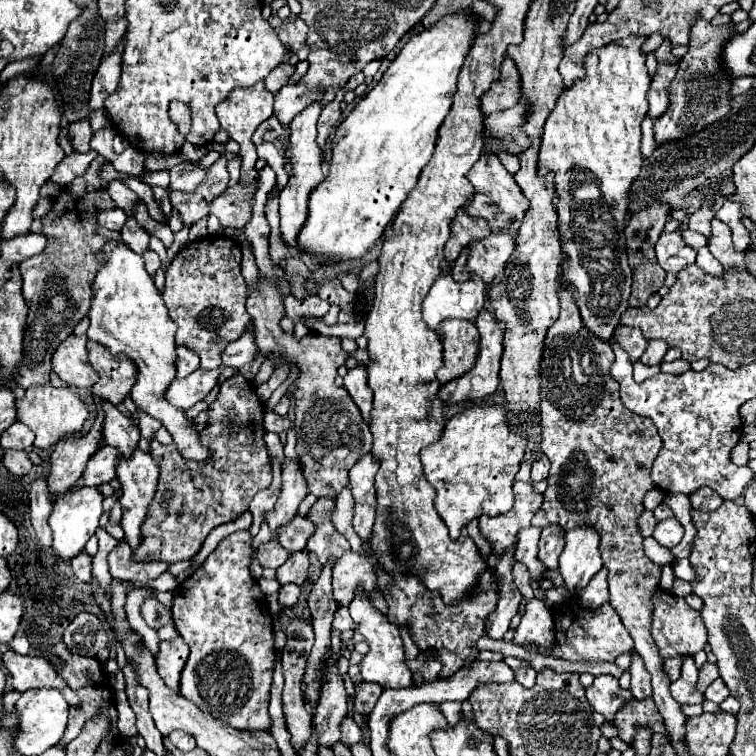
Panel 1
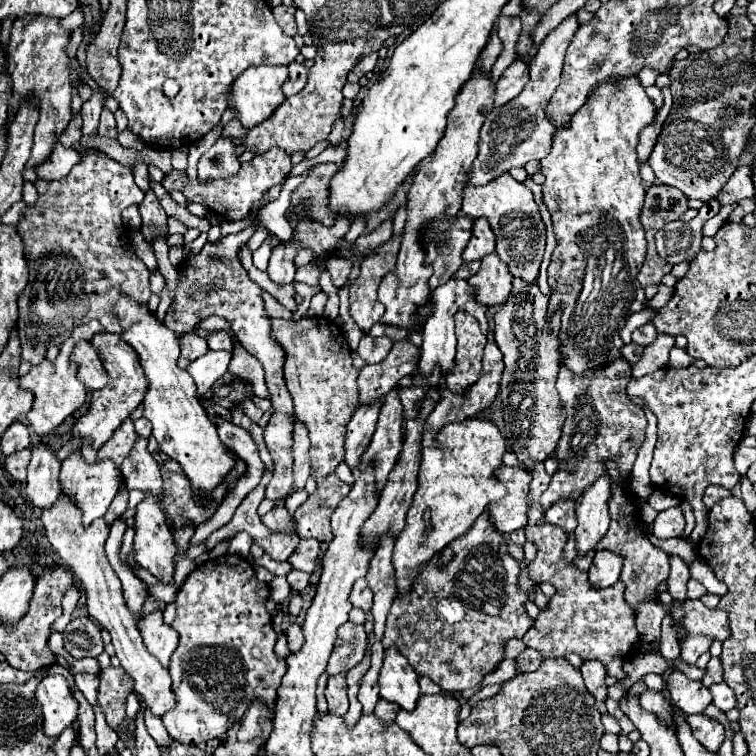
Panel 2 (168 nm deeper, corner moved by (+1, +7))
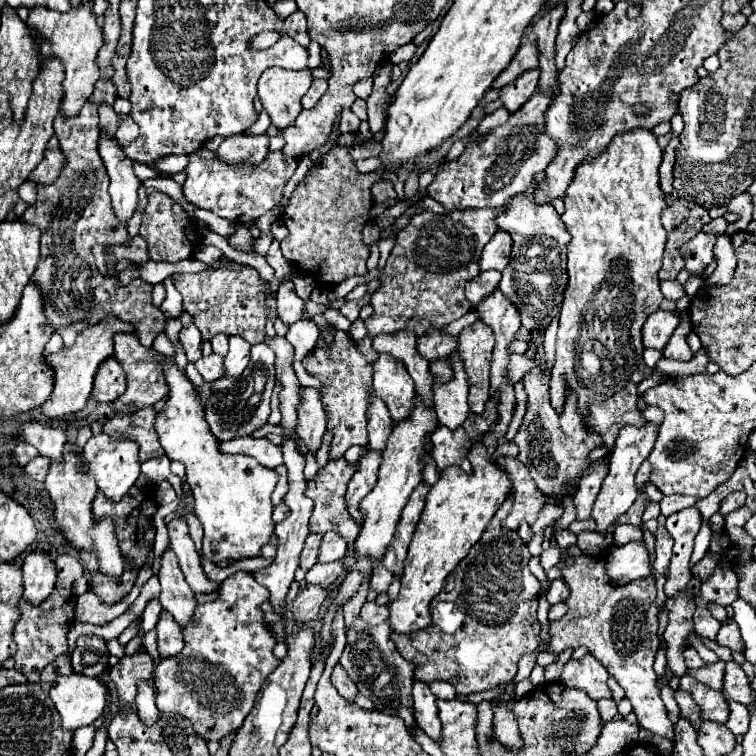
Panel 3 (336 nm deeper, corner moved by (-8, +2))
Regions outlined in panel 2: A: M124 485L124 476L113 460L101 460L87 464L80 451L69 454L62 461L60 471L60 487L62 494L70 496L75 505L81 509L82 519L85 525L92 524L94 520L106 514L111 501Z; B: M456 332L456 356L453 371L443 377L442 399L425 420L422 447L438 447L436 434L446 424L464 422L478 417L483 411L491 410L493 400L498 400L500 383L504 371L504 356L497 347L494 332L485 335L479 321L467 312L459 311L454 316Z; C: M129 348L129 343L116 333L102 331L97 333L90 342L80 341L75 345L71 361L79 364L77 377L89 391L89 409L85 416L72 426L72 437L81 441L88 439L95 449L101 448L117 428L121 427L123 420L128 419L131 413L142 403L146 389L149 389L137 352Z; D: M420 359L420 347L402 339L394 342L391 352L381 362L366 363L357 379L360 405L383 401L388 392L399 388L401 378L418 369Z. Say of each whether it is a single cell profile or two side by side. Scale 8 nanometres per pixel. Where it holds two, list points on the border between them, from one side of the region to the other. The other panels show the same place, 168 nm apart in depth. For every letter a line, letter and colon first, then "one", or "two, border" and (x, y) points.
A: one
B: two, border (486, 335), (479, 377), (465, 393), (451, 391), (445, 385), (442, 385)
C: two, border (90, 342), (96, 350), (106, 372), (107, 383), (89, 394)
D: one

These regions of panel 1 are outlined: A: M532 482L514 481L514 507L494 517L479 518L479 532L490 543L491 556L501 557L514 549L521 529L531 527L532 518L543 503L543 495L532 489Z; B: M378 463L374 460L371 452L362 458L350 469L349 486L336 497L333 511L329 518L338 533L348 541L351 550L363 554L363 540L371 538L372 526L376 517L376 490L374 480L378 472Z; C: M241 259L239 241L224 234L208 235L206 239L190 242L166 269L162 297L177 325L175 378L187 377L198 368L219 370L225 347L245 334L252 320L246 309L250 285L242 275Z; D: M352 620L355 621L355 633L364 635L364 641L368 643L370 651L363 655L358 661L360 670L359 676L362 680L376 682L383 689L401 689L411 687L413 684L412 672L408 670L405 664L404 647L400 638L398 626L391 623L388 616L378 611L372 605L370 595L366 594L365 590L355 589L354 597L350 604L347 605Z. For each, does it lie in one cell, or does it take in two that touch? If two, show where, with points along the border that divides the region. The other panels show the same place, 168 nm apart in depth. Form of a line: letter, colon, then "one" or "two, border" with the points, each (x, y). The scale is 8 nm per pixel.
A: one
B: two, border (349, 486), (353, 502), (351, 524), (354, 532), (362, 540)
C: two, border (177, 346), (183, 345), (191, 349), (199, 358), (199, 367)
D: one

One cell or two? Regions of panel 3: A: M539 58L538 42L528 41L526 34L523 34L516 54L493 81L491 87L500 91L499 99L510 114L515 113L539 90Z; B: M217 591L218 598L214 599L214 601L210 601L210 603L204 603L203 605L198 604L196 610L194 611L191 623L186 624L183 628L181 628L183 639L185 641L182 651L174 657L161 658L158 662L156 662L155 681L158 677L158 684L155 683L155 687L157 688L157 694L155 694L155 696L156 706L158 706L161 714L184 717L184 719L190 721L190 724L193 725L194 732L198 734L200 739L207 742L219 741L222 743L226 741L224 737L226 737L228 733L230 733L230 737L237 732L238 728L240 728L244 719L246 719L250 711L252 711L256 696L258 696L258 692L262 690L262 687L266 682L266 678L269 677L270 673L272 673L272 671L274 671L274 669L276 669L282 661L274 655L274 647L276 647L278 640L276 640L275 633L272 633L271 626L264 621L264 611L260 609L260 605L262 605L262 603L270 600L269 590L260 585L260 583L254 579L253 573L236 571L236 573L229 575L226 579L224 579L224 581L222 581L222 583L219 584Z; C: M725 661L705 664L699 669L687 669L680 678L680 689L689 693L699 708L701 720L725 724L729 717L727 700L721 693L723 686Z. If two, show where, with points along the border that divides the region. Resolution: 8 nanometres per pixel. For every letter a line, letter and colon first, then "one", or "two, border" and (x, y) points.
A: two, border (538, 69), (525, 70), (510, 82), (504, 84), (499, 90)
B: one
C: two, border (684, 674), (692, 676), (711, 688), (720, 691)

